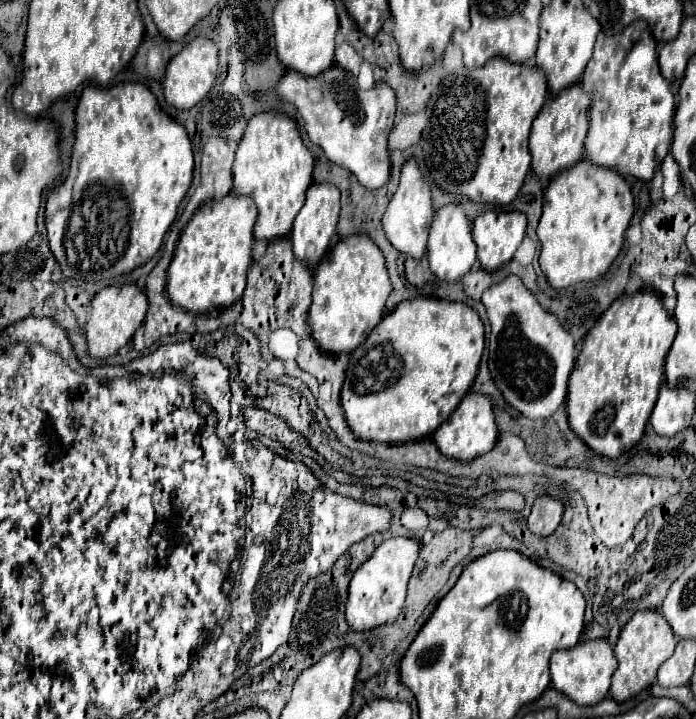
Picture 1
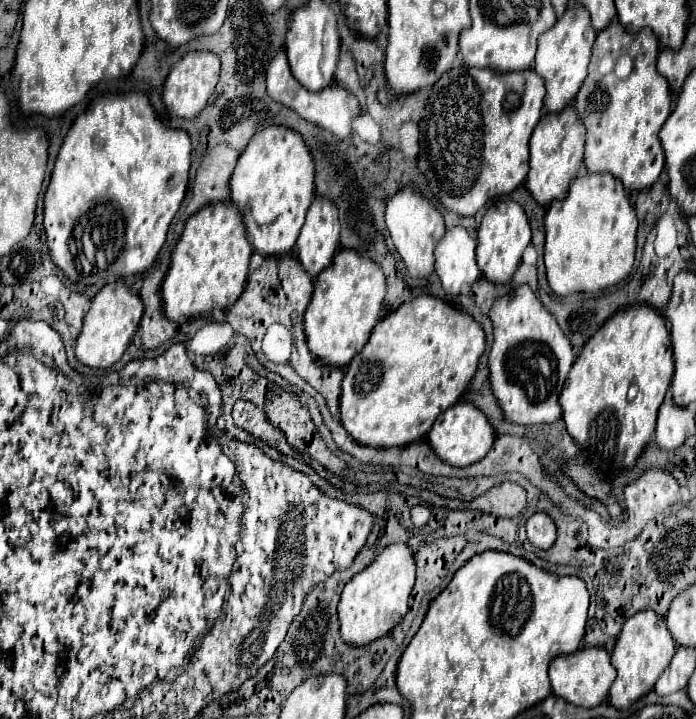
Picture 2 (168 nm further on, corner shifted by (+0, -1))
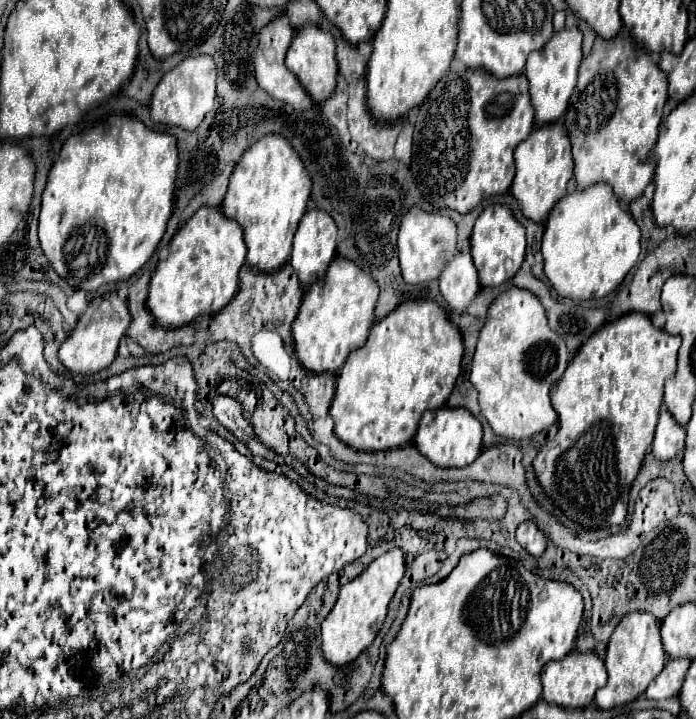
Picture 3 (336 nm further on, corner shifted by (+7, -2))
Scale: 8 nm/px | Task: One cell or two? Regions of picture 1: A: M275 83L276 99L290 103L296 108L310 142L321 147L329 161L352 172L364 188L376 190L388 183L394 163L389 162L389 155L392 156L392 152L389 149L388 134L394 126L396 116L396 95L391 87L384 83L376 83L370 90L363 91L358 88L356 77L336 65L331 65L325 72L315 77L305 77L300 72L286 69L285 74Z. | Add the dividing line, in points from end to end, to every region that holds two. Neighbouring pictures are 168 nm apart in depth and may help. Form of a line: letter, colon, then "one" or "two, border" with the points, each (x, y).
A: one

